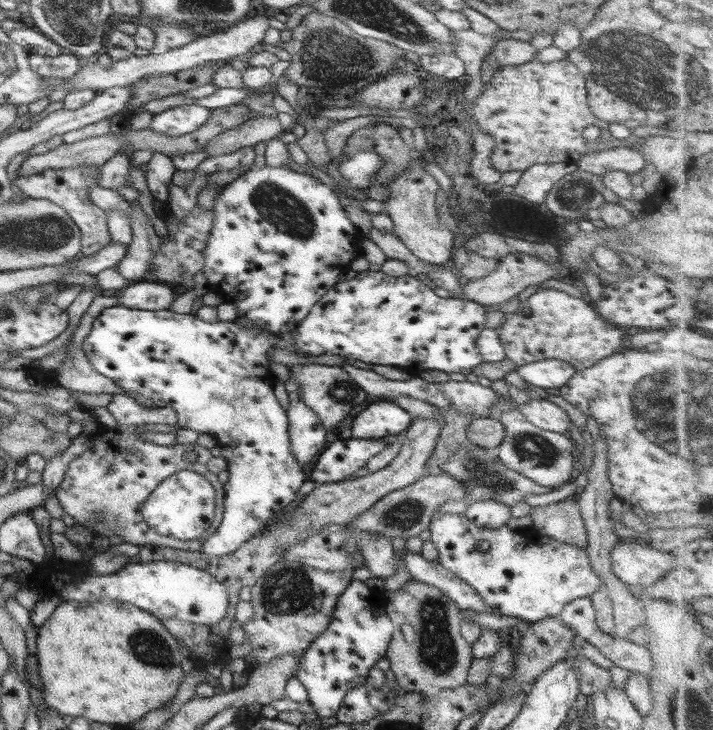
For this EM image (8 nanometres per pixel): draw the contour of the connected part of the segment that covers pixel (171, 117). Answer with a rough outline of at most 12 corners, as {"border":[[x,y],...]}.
{"border":[[187,104],[153,115],[167,136],[195,132],[210,110]]}

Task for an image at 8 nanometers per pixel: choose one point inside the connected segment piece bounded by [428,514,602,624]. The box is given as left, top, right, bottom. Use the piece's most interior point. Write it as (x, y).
(522, 575)

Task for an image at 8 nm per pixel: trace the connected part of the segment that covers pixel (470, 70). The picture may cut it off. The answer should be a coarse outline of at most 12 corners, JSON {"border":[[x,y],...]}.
{"border":[[452,31],[454,54],[463,62],[471,90],[490,49],[510,33],[482,36]]}

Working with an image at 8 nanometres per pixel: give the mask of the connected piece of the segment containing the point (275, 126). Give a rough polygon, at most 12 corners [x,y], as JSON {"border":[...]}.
{"border":[[258,117],[220,132],[205,156],[255,147],[283,133],[275,117]]}

